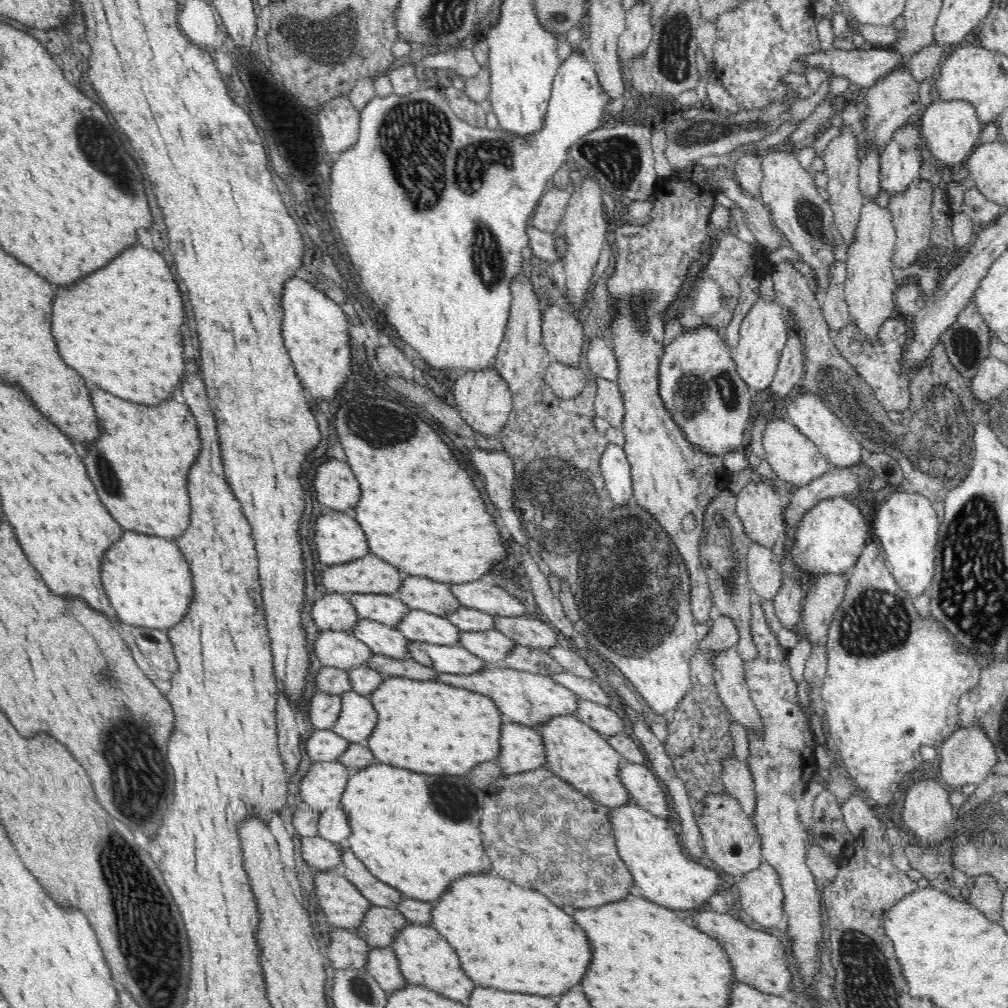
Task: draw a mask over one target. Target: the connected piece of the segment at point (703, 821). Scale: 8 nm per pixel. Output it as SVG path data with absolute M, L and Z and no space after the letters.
M727 791L710 793L710 796L698 799L693 811L701 832L703 852L712 862L716 862L724 873L739 879L741 875L760 866L764 858L761 853L761 837L755 823Z

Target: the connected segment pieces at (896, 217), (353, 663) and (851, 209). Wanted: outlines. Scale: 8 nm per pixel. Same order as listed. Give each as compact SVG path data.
M917 179L900 194L890 194L888 209L896 228L896 242L893 250L893 265L898 268L908 268L916 262L918 252L927 250L930 244L932 226L932 188L934 184L929 179Z
M321 630L314 642L313 653L324 666L347 671L364 666L374 654L363 642L350 632L327 632Z
M842 124L843 133L832 139L824 151L823 160L825 162L825 172L829 177L827 191L829 193L829 205L833 210L834 230L840 233L844 239L847 248L854 242L855 233L857 232L856 224L860 216L860 210L865 198L859 191L859 164L860 159L857 157L857 138L855 137L853 127Z

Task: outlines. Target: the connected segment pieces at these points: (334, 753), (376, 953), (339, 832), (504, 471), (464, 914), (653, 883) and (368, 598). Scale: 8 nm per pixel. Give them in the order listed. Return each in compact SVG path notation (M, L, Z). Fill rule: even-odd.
M315 729L306 740L305 748L312 761L336 761L350 743L332 729Z
M371 948L367 954L365 971L374 977L376 983L390 994L408 983L400 973L399 960L392 948Z
M340 806L332 809L325 807L320 809L318 819L318 834L320 837L330 842L341 844L342 847L348 847L348 837L351 828L346 812Z
M480 448L470 449L470 464L484 476L484 486L488 498L502 510L512 508L514 496L514 464L508 454L498 451L487 451Z
M472 874L454 880L442 898L434 903L430 926L454 948L462 971L473 982L478 982L480 986L500 988L500 991L557 999L568 988L580 984L592 958L586 934L578 924L574 924L572 916L556 908L546 896L534 890L524 890L510 880L490 874Z
M634 802L610 809L609 821L615 836L618 854L640 888L644 899L681 914L698 910L708 904L708 898L720 893L722 878L708 867L689 860L682 850L680 836L666 821Z
M349 594L346 600L354 607L360 618L395 628L402 616L410 610L409 606L393 595Z

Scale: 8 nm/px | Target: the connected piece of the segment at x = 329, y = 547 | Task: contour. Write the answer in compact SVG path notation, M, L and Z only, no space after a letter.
M323 509L316 520L314 542L318 548L318 560L326 566L350 564L353 560L370 553L366 535L352 514Z

